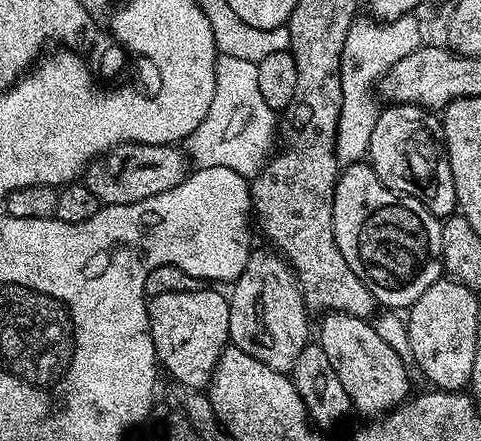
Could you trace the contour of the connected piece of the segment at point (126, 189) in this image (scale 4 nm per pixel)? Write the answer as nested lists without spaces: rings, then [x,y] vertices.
[[[120,144],[93,159],[82,173],[82,181],[103,206],[137,203],[181,183],[188,173],[188,161],[178,150],[171,144]]]

